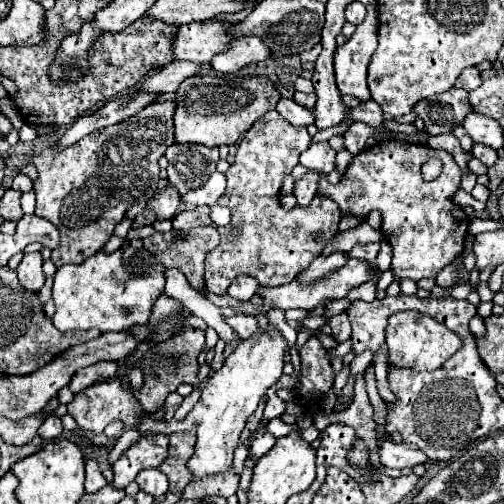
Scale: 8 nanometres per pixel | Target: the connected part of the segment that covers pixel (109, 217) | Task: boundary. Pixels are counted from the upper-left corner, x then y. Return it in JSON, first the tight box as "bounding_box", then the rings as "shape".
{"bounding_box":[5,101,175,267],"shape":[[[175,101],[151,103],[137,117],[93,131],[63,149],[57,147],[57,141],[49,141],[41,153],[5,157],[7,167],[15,173],[27,165],[37,167],[35,215],[51,219],[61,233],[61,245],[51,253],[55,267],[83,263],[83,259],[99,253],[125,211],[153,197],[159,181],[157,159],[175,143],[171,123],[175,105]]]}

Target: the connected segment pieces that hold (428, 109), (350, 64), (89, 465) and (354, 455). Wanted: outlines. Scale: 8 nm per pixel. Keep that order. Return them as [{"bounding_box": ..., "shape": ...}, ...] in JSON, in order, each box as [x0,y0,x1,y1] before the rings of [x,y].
[{"bounding_box":[413,87,471,135],"shape":[[[455,87],[451,91],[445,91],[443,95],[427,97],[413,107],[413,113],[423,119],[425,131],[431,135],[451,133],[453,127],[461,125],[469,111],[471,105],[467,99],[467,91]]]},{"bounding_box":[335,3,377,101],"shape":[[[371,3],[367,5],[365,21],[359,23],[347,43],[335,51],[337,87],[343,95],[353,95],[359,101],[371,99],[367,87],[367,65],[377,47],[377,27],[377,7]]]},{"bounding_box":[85,459,107,493],"shape":[[[85,459],[85,471],[87,471],[87,479],[85,479],[85,491],[87,493],[93,493],[95,489],[101,489],[107,485],[95,459]]]},{"bounding_box":[351,439,369,467],"shape":[[[359,439],[359,447],[355,447],[355,451],[351,451],[351,463],[359,463],[359,467],[367,467],[369,463],[369,453],[367,453],[367,447],[363,445],[363,441]]]}]

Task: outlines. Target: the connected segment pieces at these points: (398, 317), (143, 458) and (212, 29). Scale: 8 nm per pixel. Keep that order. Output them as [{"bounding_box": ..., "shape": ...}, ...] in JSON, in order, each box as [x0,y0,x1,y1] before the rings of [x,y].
[{"bounding_box":[387,311,461,371],"shape":[[[403,311],[391,315],[389,319],[387,347],[391,365],[411,367],[417,371],[435,371],[461,347],[461,343],[453,331],[449,331],[445,325],[431,319],[429,315],[421,315],[417,311]]]},{"bounding_box":[111,433,167,489],"shape":[[[149,433],[133,443],[115,463],[113,463],[113,481],[111,487],[125,489],[139,471],[149,467],[159,467],[159,463],[167,457],[167,435]]]},{"bounding_box":[173,21,231,63],"shape":[[[197,21],[177,27],[173,39],[173,59],[177,61],[193,61],[193,63],[209,63],[211,55],[217,55],[231,43],[227,35],[223,35],[223,27],[231,23],[225,21]]]}]

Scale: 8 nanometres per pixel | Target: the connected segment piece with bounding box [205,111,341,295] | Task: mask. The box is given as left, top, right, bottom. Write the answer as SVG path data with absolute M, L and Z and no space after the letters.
M269 111L261 119L257 119L251 129L245 133L243 141L237 147L235 163L225 173L227 189L219 197L217 205L225 205L231 209L231 223L219 227L221 243L207 255L205 259L205 287L215 295L225 295L231 281L239 275L251 275L259 281L261 287L279 287L291 283L299 271L303 271L313 259L319 257L323 247L337 233L341 211L331 203L331 199L315 197L309 207L295 207L293 211L283 211L279 201L284 178L299 163L299 155L309 147L311 137L305 127L293 127L287 119L283 119L277 111Z

